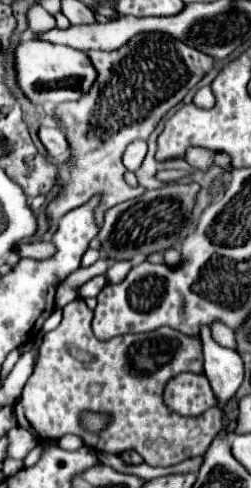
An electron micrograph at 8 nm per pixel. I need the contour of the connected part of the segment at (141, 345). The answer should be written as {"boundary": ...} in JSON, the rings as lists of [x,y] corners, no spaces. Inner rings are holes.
{"boundary":[[[74,300],[66,304],[64,318],[60,326],[44,336],[44,342],[40,346],[40,358],[36,362],[36,368],[28,382],[24,384],[22,396],[18,400],[18,410],[28,420],[28,430],[40,438],[40,440],[60,440],[66,434],[80,436],[84,446],[96,450],[96,452],[108,452],[108,454],[122,454],[124,450],[136,450],[146,464],[150,466],[172,466],[186,458],[200,456],[208,450],[212,444],[212,438],[218,436],[218,432],[224,428],[224,414],[220,408],[212,408],[196,418],[180,418],[178,414],[170,412],[162,402],[162,390],[168,378],[180,374],[180,372],[202,372],[202,344],[198,338],[188,338],[172,328],[158,328],[154,332],[146,334],[124,334],[116,336],[112,340],[100,342],[92,334],[92,310],[84,304],[84,300]],[[82,410],[100,410],[110,412],[112,422],[110,426],[100,434],[92,436],[88,432],[82,432],[78,418]]]}

